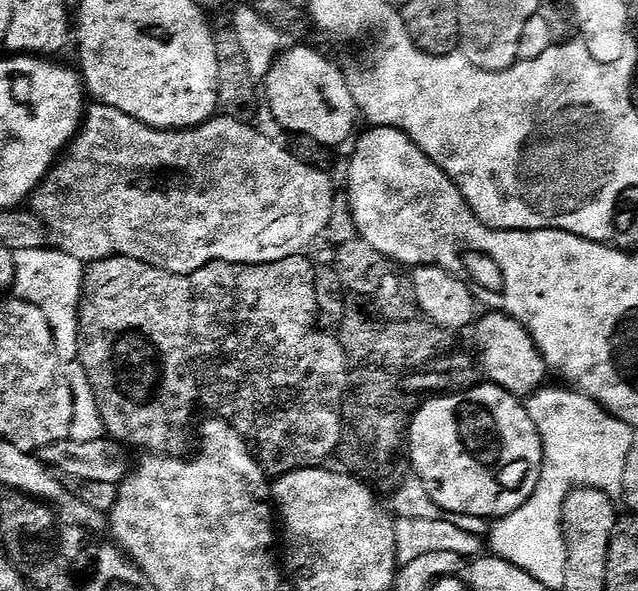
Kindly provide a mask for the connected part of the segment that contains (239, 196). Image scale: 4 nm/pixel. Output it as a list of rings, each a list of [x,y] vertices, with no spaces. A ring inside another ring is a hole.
[[[95,102],[86,109],[83,123],[79,125],[79,132],[75,135],[75,139],[67,145],[63,155],[56,160],[55,167],[40,182],[39,189],[31,195],[29,208],[45,222],[54,247],[84,262],[104,260],[110,256],[128,256],[173,274],[196,272],[201,270],[201,266],[218,260],[234,264],[277,262],[281,258],[300,255],[307,250],[303,248],[309,247],[315,239],[319,240],[324,235],[337,193],[337,188],[331,185],[330,178],[326,176],[328,173],[324,169],[305,166],[297,162],[297,158],[293,158],[291,151],[284,145],[282,148],[279,142],[278,139],[265,135],[258,127],[242,124],[222,114],[206,120],[197,128],[164,130],[145,126],[137,122],[137,118],[129,118],[129,114],[121,110],[113,110],[113,106]]]

